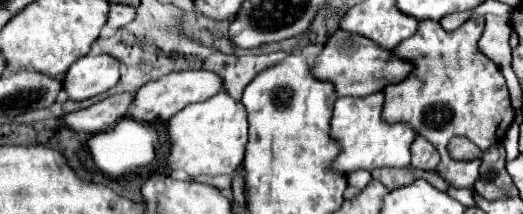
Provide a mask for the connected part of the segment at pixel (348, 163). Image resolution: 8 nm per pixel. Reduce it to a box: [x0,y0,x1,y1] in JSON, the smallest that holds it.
[331,92,415,174]

